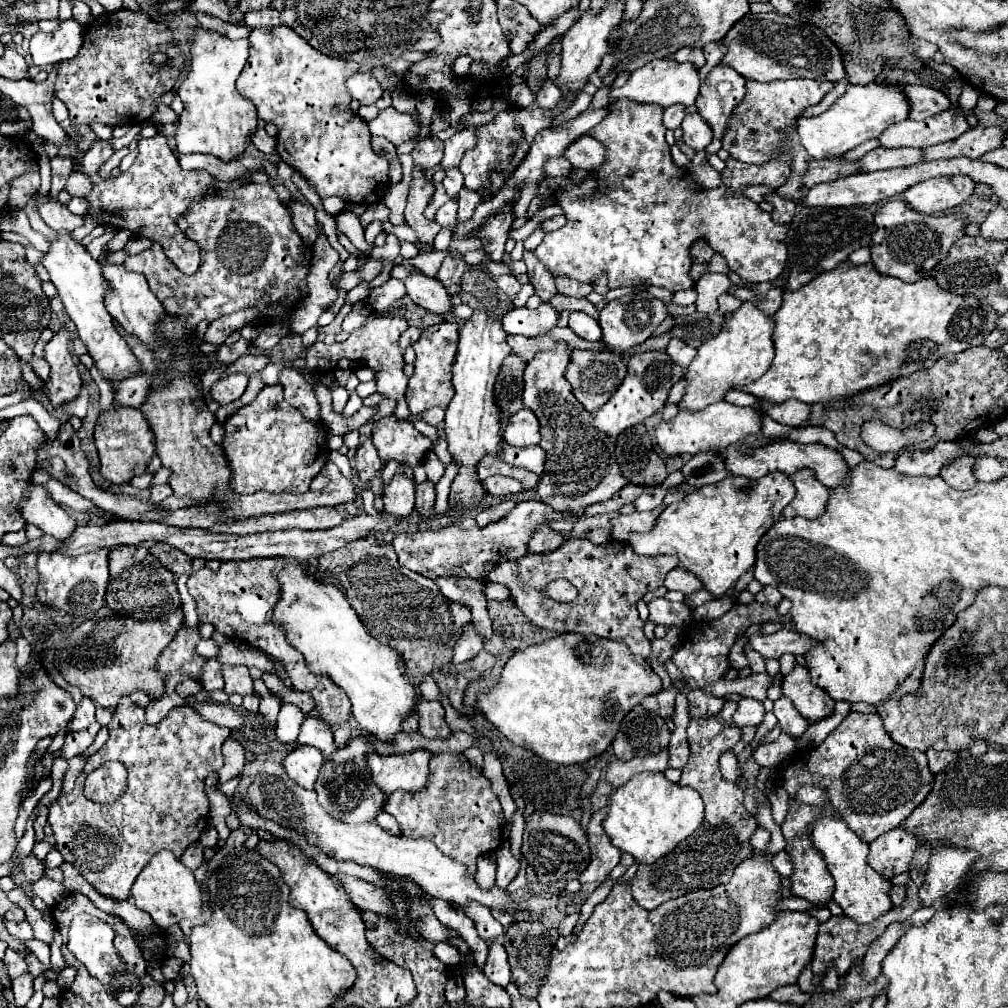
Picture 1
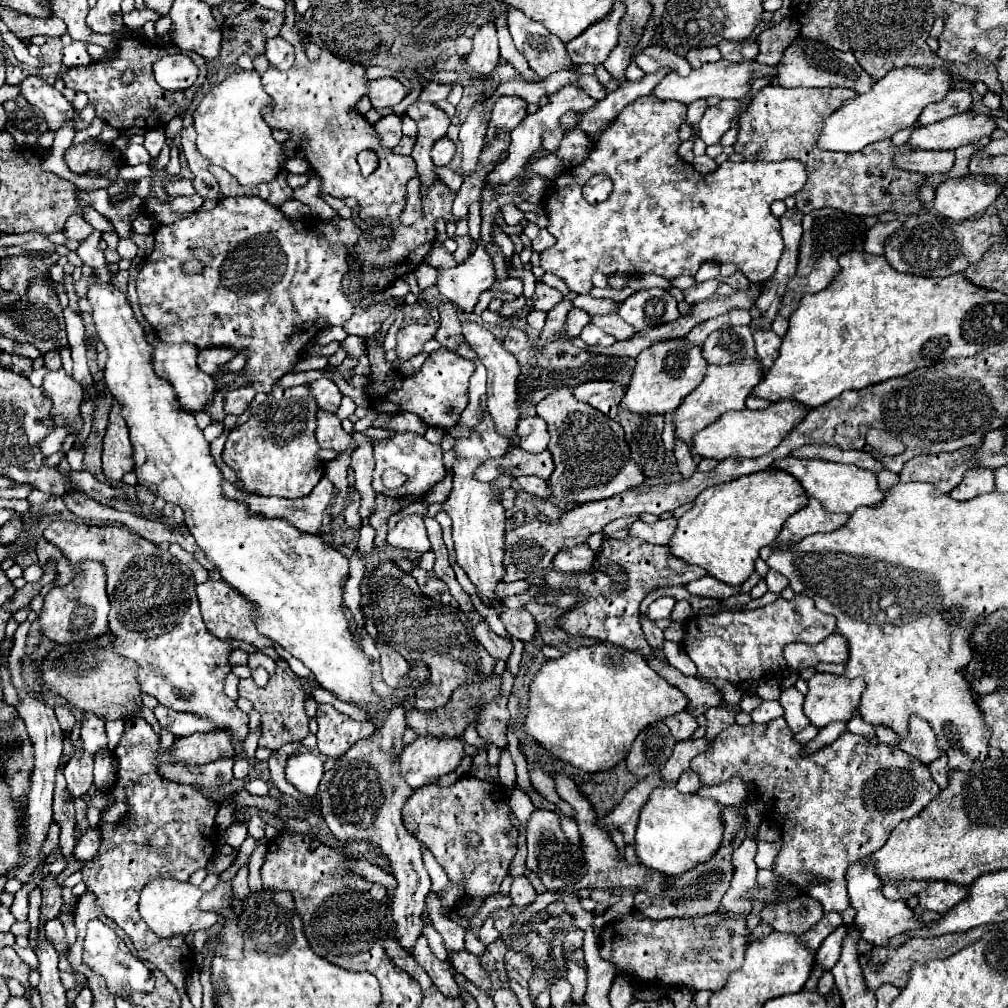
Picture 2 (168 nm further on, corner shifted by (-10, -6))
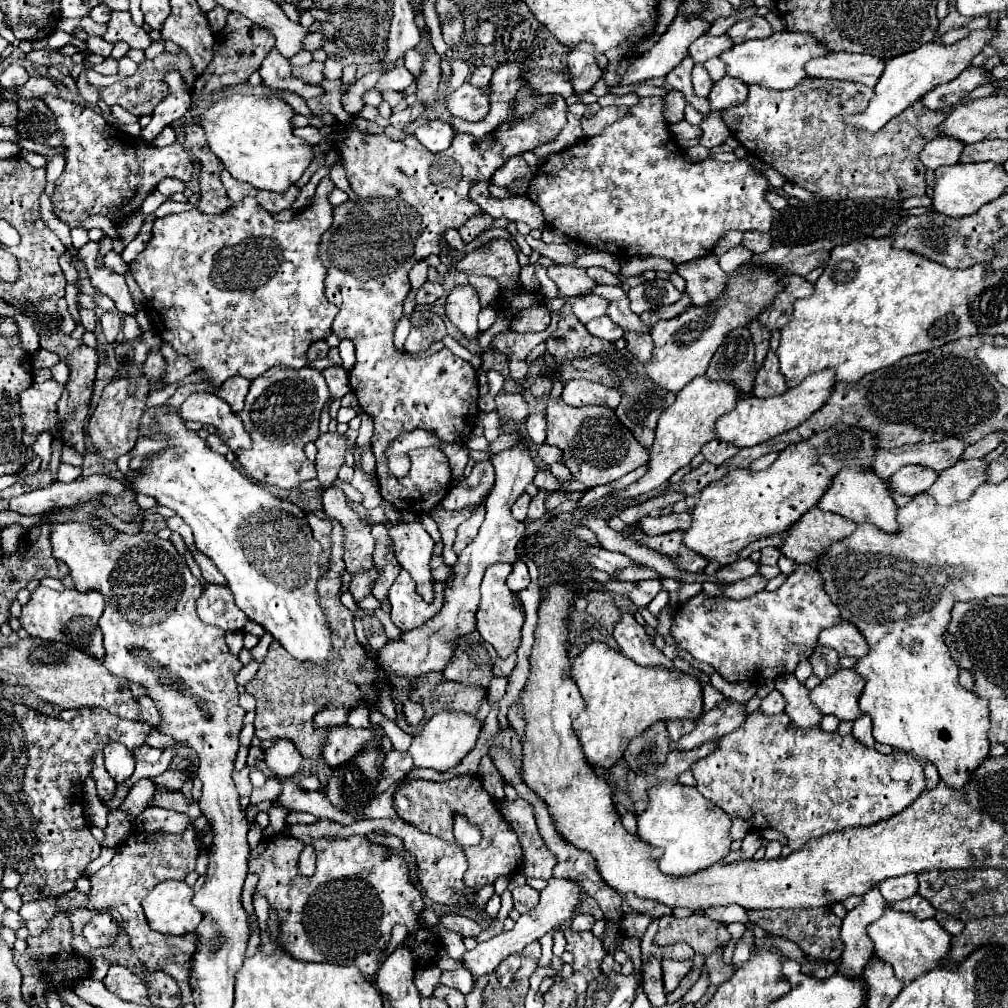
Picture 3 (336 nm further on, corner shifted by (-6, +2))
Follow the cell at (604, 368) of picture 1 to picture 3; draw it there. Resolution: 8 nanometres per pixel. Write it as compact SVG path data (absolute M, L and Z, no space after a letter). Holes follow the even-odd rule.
M572 379L572 381L566 381L566 385L562 389L562 399L566 405L572 405L572 407L604 405L604 407L616 409L620 403L620 393L616 389L610 389L600 383Z

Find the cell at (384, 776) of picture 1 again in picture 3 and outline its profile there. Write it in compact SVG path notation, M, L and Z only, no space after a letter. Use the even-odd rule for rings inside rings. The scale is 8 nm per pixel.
M442 711L436 713L424 727L424 731L412 739L408 753L414 759L414 767L432 767L436 771L446 771L458 765L476 745L476 739L482 731L482 721L474 715L460 711Z

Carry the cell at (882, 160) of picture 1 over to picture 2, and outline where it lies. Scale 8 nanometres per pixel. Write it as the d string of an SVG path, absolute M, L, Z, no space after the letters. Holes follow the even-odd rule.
M910 151L894 157L896 167L914 173L946 173L954 165L954 151Z

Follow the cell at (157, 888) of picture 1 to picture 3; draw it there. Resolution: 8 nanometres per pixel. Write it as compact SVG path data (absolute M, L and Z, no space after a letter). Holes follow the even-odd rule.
M164 881L142 901L148 925L164 935L194 933L204 915L192 905L194 891L184 881Z

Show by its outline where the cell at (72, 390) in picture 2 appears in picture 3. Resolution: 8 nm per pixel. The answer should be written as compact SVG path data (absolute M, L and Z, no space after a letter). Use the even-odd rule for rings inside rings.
M48 379L34 383L18 395L20 417L22 417L22 443L30 447L40 431L58 433L60 421L56 417L56 403L64 391L64 385Z

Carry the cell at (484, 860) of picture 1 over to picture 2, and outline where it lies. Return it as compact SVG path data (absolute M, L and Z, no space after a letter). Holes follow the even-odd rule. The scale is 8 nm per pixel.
M492 893L492 895L488 895L488 897L484 899L483 905L474 919L470 921L460 919L455 911L452 912L451 916L463 927L472 927L472 929L478 933L480 927L482 927L482 923L492 911L496 911L496 909L504 909L504 907L510 907L510 905L512 905L510 895L504 895L504 893Z

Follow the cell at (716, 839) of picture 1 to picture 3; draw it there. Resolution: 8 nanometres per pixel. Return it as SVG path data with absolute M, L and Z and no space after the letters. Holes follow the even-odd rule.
M632 893L626 895L626 905L636 911L636 913L642 913L642 915L648 915L648 917L654 917L654 919L660 919L664 915L670 915L672 909L658 903L658 901L652 901L652 899L642 899L642 897L636 897Z

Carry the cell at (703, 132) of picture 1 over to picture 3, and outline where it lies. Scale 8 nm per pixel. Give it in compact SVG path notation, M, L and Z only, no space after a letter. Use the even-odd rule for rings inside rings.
M724 75L720 81L714 83L708 99L712 103L712 111L724 111L728 105L742 103L746 95L748 95L748 85L744 81Z

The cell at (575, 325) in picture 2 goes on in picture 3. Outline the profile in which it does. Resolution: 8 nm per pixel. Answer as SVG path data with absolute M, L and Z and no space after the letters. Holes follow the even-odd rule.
M590 293L588 297L570 297L568 299L572 303L572 311L574 315L582 321L582 323L588 323L590 319L596 319L596 317L602 317L606 315L606 309L608 309L608 299L596 295L596 293Z

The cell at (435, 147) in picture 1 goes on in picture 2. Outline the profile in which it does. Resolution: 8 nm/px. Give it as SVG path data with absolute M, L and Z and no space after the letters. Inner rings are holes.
M442 137L442 139L436 141L436 145L432 147L432 159L434 159L434 165L436 165L436 167L448 165L448 163L452 161L454 153L456 153L454 141L448 139L448 137Z

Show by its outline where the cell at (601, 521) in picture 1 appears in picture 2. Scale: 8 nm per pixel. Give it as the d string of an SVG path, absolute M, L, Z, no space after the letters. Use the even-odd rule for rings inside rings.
M622 517L622 519L616 519L612 521L602 533L606 539L624 539L628 535L628 527L636 521L638 517Z

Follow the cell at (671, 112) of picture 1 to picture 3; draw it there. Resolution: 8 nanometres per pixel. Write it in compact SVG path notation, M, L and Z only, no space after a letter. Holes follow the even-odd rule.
M696 65L696 67L692 69L692 83L694 83L696 95L700 95L700 97L708 97L710 89L712 89L712 85L714 85L712 77L708 75L708 71L706 71L702 65Z

